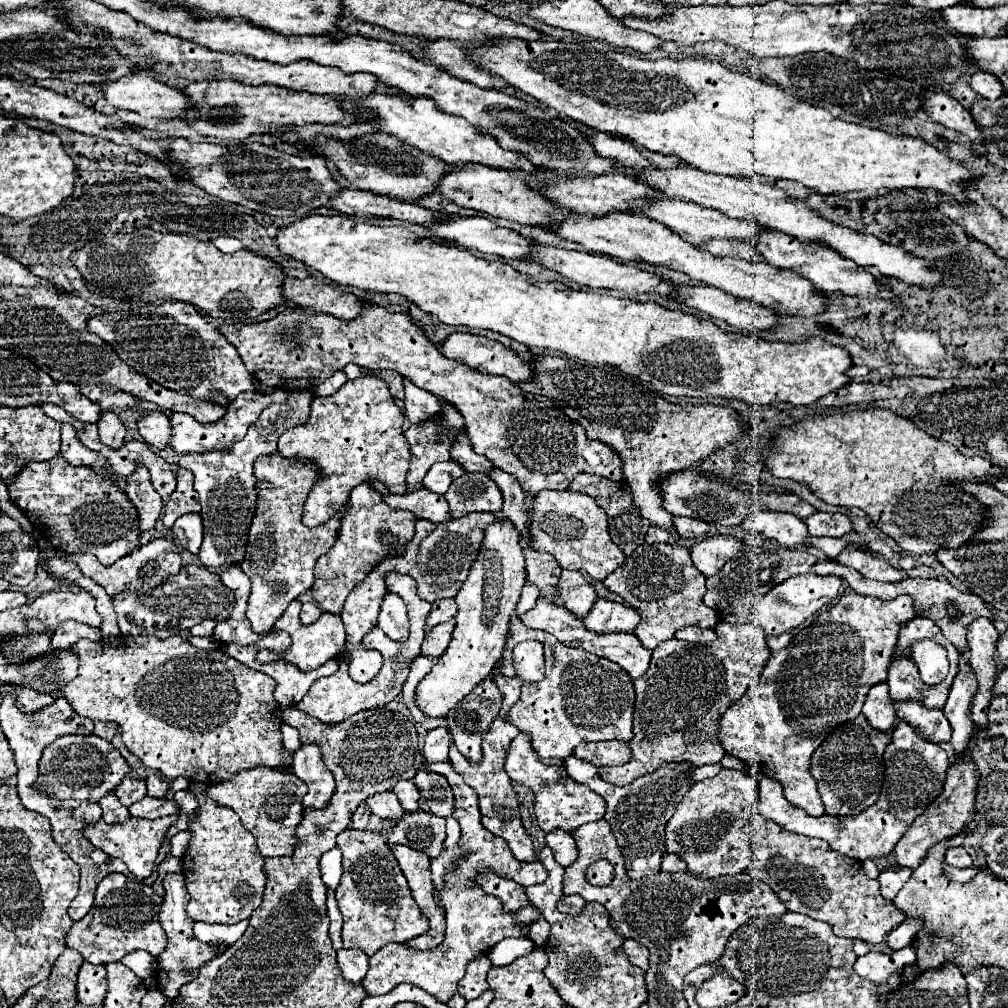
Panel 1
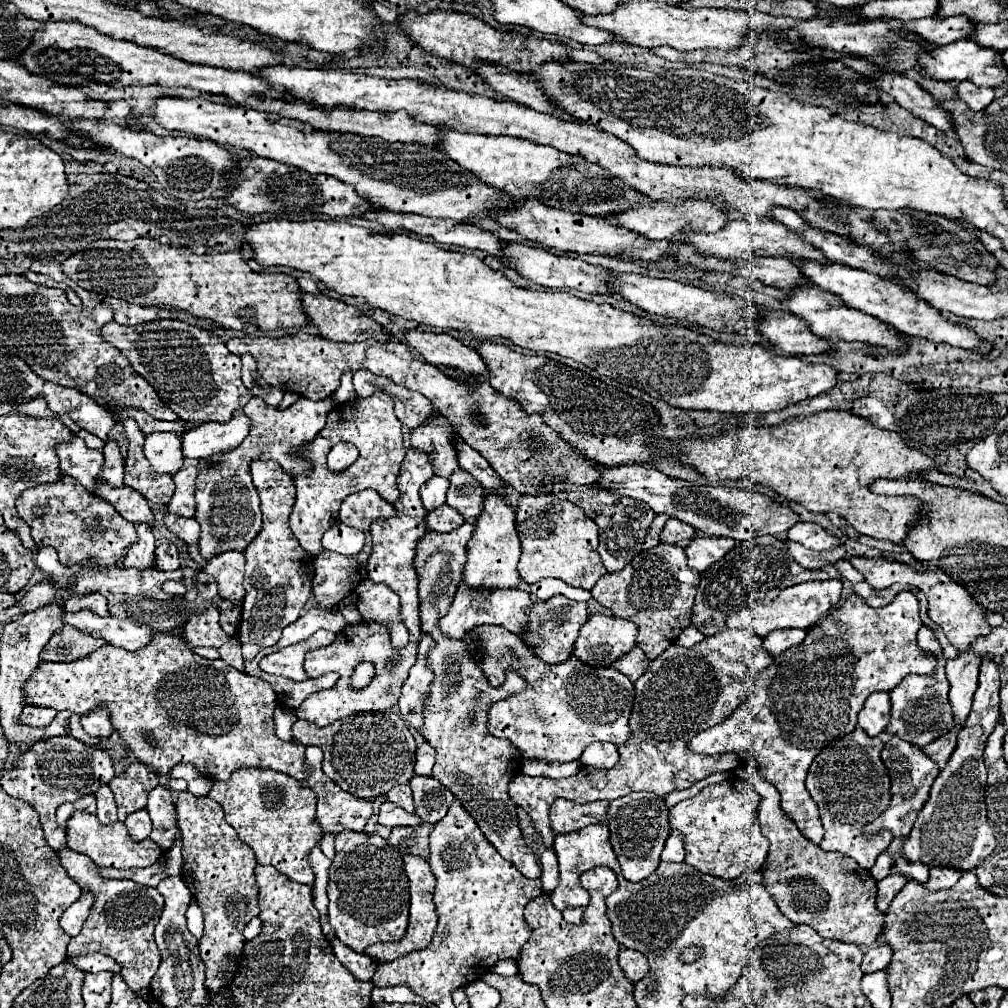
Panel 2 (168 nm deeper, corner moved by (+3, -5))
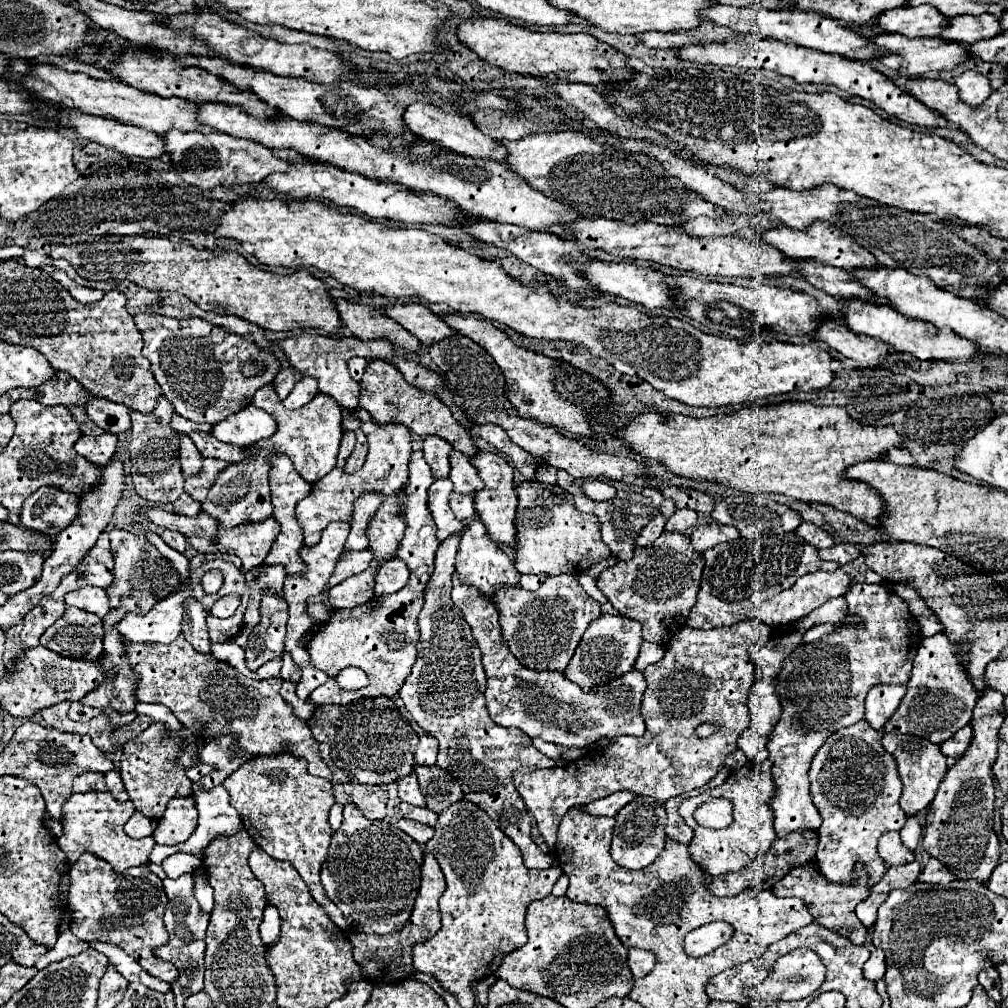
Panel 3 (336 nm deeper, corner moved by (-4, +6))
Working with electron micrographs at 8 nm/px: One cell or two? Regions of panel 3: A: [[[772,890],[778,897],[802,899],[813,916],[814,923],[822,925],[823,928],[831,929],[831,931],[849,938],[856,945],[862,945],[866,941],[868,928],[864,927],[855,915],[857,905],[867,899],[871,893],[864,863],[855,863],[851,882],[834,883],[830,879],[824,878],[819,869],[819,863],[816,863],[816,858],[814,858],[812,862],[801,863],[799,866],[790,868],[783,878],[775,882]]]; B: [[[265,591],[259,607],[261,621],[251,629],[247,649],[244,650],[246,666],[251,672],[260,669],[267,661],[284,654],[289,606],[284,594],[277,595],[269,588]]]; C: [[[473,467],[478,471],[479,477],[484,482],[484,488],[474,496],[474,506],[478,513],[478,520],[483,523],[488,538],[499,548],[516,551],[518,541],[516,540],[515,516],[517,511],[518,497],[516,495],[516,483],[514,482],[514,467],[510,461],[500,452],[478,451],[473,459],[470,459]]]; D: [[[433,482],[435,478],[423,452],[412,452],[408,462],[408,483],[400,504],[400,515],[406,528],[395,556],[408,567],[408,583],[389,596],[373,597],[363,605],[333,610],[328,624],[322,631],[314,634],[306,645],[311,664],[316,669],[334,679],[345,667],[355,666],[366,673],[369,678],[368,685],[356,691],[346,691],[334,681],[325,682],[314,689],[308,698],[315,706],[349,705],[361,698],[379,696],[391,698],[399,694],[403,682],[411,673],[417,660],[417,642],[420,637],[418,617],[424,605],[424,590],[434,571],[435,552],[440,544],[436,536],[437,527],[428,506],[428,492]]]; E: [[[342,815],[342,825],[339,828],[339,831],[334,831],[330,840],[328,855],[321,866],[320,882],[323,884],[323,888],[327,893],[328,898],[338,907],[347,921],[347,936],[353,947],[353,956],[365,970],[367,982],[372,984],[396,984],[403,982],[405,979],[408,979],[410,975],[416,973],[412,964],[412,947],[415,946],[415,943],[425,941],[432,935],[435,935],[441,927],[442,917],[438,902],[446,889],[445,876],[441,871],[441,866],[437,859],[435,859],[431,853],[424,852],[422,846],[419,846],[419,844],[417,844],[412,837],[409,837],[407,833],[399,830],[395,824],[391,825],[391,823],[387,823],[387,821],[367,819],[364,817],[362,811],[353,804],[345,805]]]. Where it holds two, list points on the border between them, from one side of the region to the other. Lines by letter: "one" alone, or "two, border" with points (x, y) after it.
A: one
B: one
C: one
D: one
E: two, border (424, 852), (420, 864), (419, 888), (405, 924), (399, 930), (384, 934), (347, 933)

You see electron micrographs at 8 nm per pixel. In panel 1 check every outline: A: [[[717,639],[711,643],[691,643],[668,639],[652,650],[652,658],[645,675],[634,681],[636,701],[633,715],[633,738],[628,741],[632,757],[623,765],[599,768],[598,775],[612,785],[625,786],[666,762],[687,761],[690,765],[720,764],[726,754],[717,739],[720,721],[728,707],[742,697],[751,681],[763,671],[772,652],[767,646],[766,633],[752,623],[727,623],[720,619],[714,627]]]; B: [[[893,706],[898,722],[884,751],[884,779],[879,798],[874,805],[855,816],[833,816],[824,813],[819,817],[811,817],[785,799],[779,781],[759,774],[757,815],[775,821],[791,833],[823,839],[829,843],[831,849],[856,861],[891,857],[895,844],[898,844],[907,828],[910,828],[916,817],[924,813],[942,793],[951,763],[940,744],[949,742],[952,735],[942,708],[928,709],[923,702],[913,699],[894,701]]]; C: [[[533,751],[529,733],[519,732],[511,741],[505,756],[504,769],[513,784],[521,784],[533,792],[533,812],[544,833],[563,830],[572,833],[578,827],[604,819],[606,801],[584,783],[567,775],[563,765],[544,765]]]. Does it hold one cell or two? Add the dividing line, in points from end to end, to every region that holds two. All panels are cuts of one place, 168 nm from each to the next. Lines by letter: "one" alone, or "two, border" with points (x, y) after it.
A: one
B: two, border (898, 720), (905, 720), (912, 724), (927, 739), (939, 744)
C: one

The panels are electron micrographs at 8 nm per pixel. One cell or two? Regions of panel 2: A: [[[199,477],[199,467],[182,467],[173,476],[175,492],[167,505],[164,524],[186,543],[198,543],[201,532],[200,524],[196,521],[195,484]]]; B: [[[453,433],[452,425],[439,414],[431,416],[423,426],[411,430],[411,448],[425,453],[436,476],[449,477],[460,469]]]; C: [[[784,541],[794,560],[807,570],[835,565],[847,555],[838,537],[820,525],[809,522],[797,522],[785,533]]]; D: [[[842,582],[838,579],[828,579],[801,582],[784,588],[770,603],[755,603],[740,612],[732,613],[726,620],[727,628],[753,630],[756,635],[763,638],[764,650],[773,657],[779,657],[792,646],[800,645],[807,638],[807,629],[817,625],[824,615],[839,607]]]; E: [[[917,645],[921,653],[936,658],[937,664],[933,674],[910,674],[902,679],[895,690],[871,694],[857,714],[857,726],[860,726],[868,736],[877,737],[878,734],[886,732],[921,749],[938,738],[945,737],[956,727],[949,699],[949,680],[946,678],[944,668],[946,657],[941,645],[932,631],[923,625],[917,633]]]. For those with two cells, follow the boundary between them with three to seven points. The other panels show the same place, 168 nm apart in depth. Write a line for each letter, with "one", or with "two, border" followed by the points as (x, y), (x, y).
A: two, border (167, 513), (180, 515), (192, 517)
B: one
C: two, border (784, 539), (797, 541), (810, 549), (821, 551), (840, 546)
D: two, border (806, 630), (800, 628), (776, 628), (763, 638)
E: two, border (889, 693), (890, 719), (883, 729), (884, 731)

